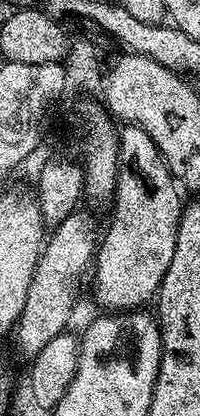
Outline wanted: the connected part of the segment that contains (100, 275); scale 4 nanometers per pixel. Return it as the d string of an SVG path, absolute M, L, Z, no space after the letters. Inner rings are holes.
M130 124L118 131L119 163L115 177L115 192L111 206L111 219L107 222L107 235L100 237L93 259L95 270L95 302L103 312L130 312L146 307L147 301L154 299L159 292L165 272L173 260L177 248L179 218L183 215L184 203L179 202L179 190L172 178L157 144L141 126Z

